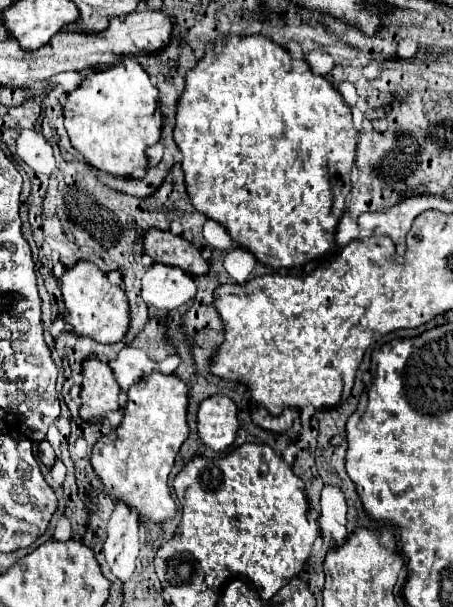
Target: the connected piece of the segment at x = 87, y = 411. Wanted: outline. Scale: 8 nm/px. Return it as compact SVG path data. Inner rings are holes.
M91 358L83 362L83 386L81 386L81 418L99 422L111 410L119 410L119 384L109 364Z

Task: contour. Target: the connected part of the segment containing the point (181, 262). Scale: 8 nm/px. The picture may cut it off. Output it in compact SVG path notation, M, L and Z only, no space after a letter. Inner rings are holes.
M149 230L143 238L143 248L155 262L179 266L191 276L203 276L209 272L209 262L201 256L201 250L169 230Z

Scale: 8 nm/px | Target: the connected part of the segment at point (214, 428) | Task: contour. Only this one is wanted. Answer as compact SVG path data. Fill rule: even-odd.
M213 394L205 398L199 406L197 430L205 446L213 448L215 452L227 450L239 430L235 402L223 394Z

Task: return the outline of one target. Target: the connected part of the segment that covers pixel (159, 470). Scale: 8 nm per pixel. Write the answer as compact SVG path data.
M151 372L129 388L123 422L107 436L101 436L91 452L91 464L113 500L127 502L141 516L163 524L177 510L167 478L175 456L189 436L187 426L187 384L175 374Z

